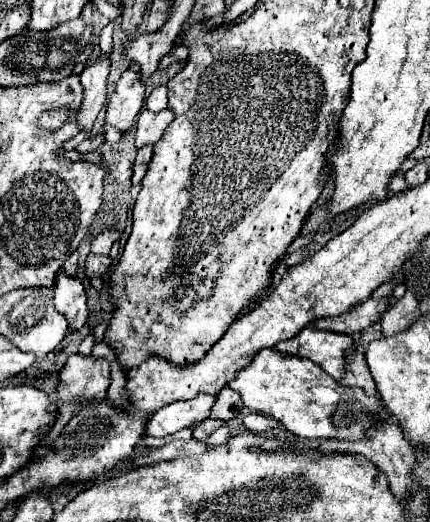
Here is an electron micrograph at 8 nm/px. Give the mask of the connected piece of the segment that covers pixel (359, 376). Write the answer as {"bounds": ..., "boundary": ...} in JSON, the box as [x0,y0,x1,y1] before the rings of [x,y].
{"bounds":[341,347,377,395],"boundary":[[[355,347],[349,353],[349,373],[341,379],[343,385],[353,385],[353,387],[365,387],[369,395],[377,395],[375,389],[375,381],[371,379],[371,373],[367,371],[367,363],[365,363],[365,349],[361,347],[361,351]]]}

